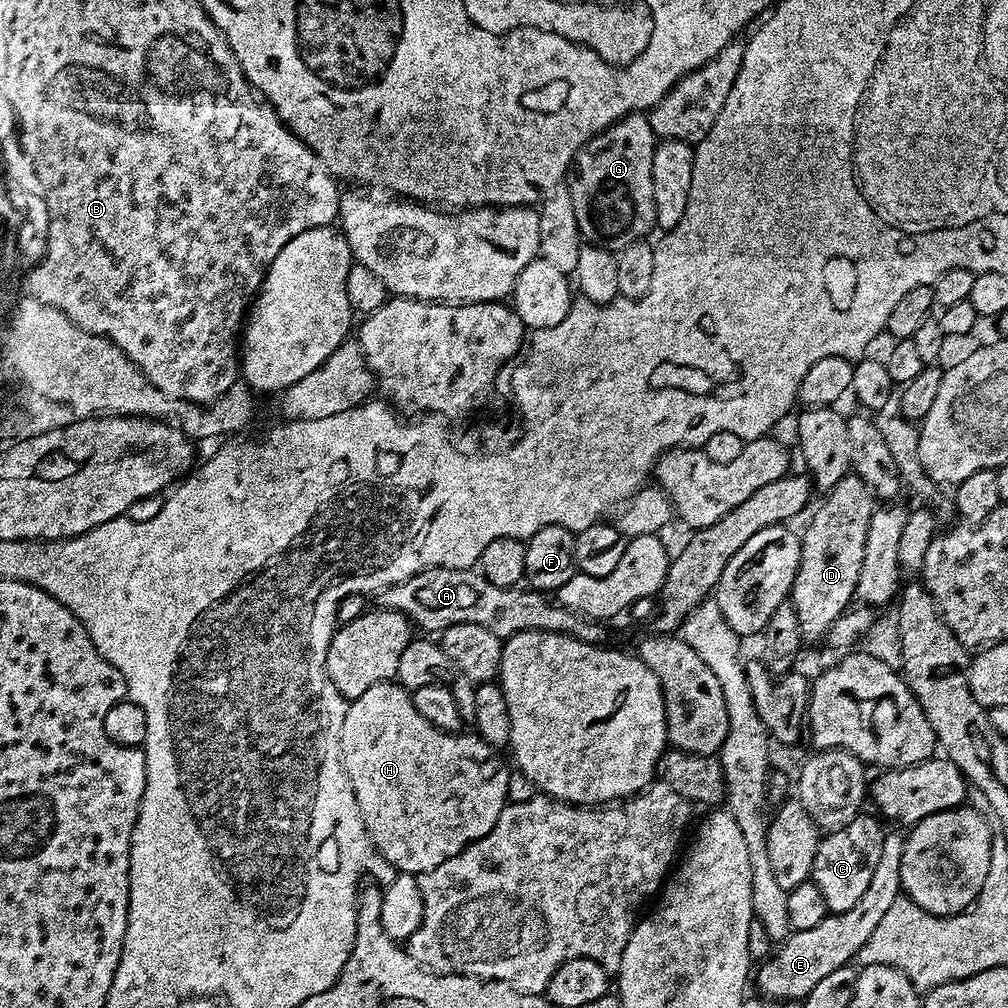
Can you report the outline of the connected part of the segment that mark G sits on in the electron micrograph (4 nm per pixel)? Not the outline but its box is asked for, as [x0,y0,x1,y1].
[566,114,657,254]

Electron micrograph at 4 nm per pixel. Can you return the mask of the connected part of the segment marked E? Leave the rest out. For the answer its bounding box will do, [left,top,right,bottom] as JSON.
[754,831,905,1002]

